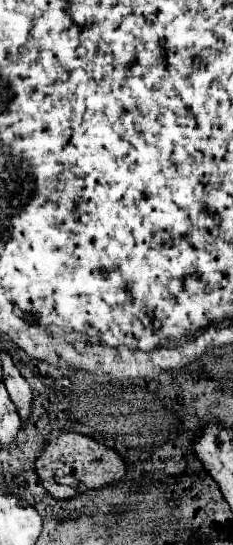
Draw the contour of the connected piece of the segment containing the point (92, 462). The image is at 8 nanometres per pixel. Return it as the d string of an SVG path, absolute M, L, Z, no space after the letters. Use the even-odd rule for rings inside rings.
M51 431L43 443L43 453L35 461L35 471L43 487L55 499L69 499L79 491L99 489L105 483L119 481L125 475L125 463L113 449L97 443L87 435L69 431ZM71 481L77 481L77 485L73 485Z

